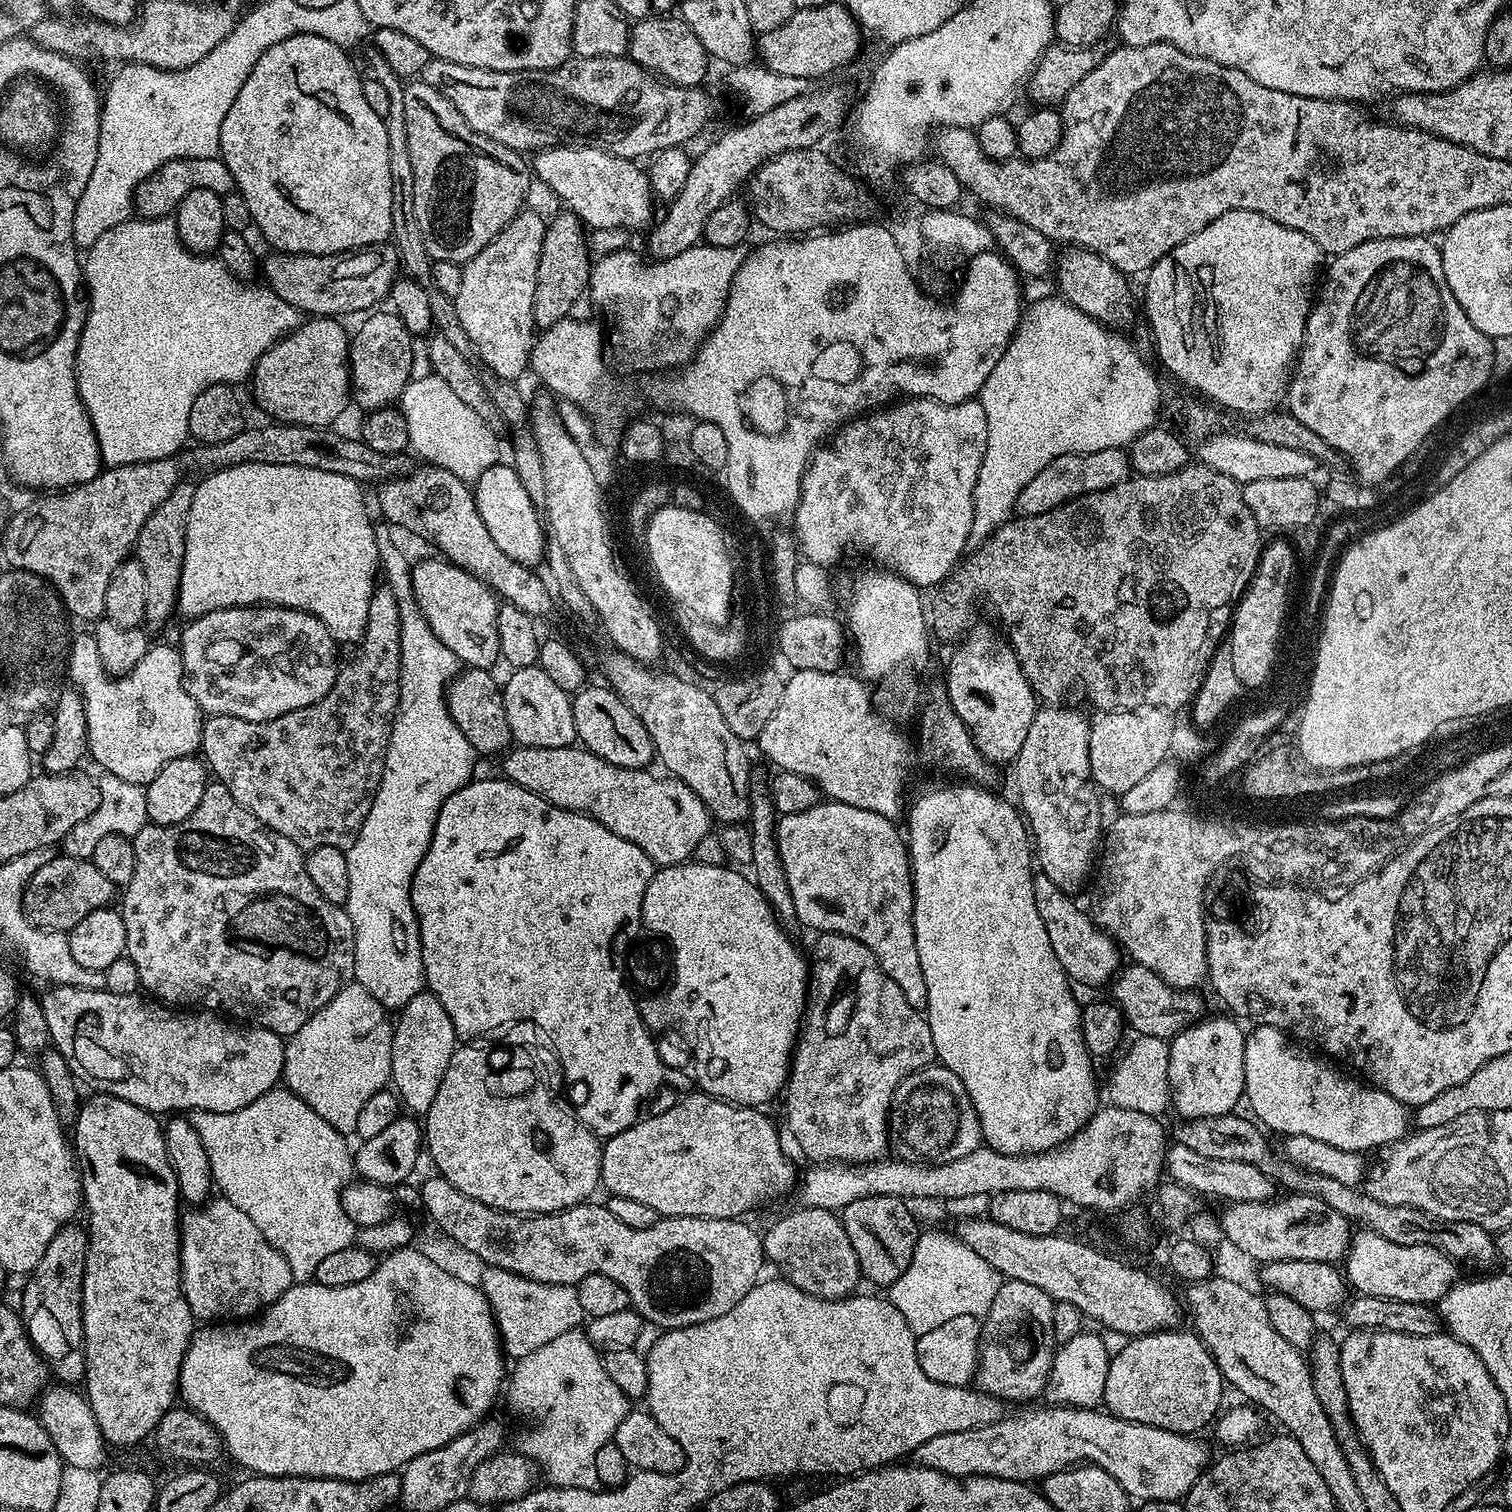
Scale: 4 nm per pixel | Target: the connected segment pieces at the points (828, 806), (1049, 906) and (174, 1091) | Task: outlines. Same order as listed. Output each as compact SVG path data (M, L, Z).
M821 802L798 814L781 815L776 826L776 840L801 923L808 928L816 928L817 933L837 932L862 942L862 946L874 954L884 973L898 982L898 990L902 990L906 1002L910 1002L914 1010L924 1012L928 1006L928 987L922 974L922 958L918 958L918 942L914 934L912 863L908 861L905 837L896 827L882 814L874 814L874 810Z
M1035 873L1032 877L1034 882L1034 900L1039 914L1042 915L1043 925L1046 926L1054 949L1055 957L1064 968L1069 979L1077 985L1086 986L1107 985L1119 971L1122 957L1119 945L1113 938L1097 928L1091 915L1084 911L1073 901L1071 895L1054 886L1044 873Z
M61 984L49 987L47 991L48 993L45 996L41 995L39 997L39 1002L46 1014L46 1026L48 1027L51 1043L54 1045L55 1051L60 1052L62 1058L66 1058L68 1068L72 1071L72 1075L76 1077L77 1081L81 1085L89 1084L92 1090L97 1093L105 1096L117 1096L126 1102L134 1102L134 1106L142 1106L142 1110L153 1114L161 1114L160 1112L184 1114L189 1110L192 1112L210 1110L218 1114L226 1114L234 1110L242 1110L242 1106L250 1106L250 1102L254 1102L254 1098L262 1098L262 1094L266 1094L271 1088L275 1088L281 1083L284 1074L284 1045L286 1040L285 1037L274 1034L265 1028L241 1026L236 1022L228 1022L232 1024L215 1024L212 1020L203 1020L200 1017L203 1015L193 1014L188 1010L173 1010L155 999L145 998L140 994L134 996L110 994L104 991L103 988L90 990L89 988L79 988L78 986L62 986Z

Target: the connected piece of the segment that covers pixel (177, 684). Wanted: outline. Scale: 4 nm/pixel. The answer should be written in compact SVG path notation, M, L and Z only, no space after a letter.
M77 635L72 642L66 676L84 698L88 750L91 759L96 759L104 772L117 775L123 781L147 786L160 773L162 766L166 766L166 762L174 762L174 758L183 756L196 756L200 752L205 717L192 693L185 687L184 660L180 657L179 647L153 643L134 670L130 670L127 676L114 677L108 675L102 666L95 635Z

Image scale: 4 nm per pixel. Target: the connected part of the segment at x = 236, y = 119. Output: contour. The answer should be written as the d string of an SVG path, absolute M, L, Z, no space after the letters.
M298 34L294 38L286 38L286 42L278 42L278 46L270 46L270 50L254 62L254 70L250 70L246 82L242 82L238 98L234 98L226 119L222 121L219 157L234 178L235 191L246 198L255 231L264 235L269 249L292 254L339 256L342 252L354 252L385 243L392 232L392 148L388 145L388 128L384 125L387 123L385 117L374 114L373 108L366 103L364 80L348 55L345 49L330 42L330 38L318 38L318 34Z

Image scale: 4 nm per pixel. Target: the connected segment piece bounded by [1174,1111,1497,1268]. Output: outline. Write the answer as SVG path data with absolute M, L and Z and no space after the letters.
M1230 1111L1224 1116L1214 1118L1180 1120L1177 1123L1176 1136L1174 1136L1175 1143L1190 1146L1190 1150L1202 1154L1202 1158L1222 1158L1225 1162L1246 1162L1262 1170L1262 1174L1279 1185L1281 1189L1292 1194L1322 1198L1326 1206L1338 1210L1338 1214L1345 1216L1353 1225L1360 1224L1356 1226L1374 1234L1382 1234L1382 1238L1387 1238L1389 1242L1398 1242L1398 1246L1434 1246L1445 1252L1451 1260L1457 1262L1473 1260L1480 1268L1486 1267L1491 1260L1497 1259L1496 1242L1493 1233L1487 1228L1470 1222L1438 1220L1420 1208L1386 1206L1386 1202L1374 1202L1374 1198L1370 1198L1367 1192L1351 1184L1337 1182L1335 1178L1326 1178L1326 1174L1307 1172L1300 1165L1292 1164L1277 1149L1277 1153L1272 1149L1271 1142L1267 1140L1269 1137L1262 1131L1259 1123L1253 1122L1247 1115L1246 1117L1236 1115L1235 1111Z

